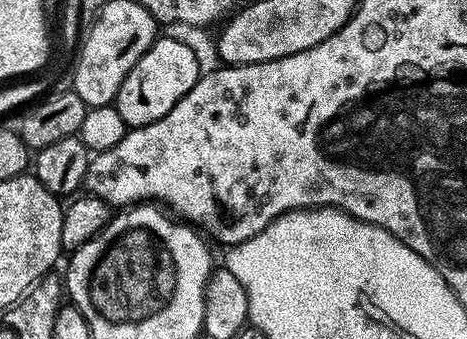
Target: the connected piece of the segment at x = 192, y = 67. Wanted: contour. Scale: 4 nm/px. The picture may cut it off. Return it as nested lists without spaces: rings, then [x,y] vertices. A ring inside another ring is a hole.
[[[159,36],[150,45],[148,52],[136,60],[132,72],[124,76],[124,84],[120,84],[116,99],[120,116],[124,116],[130,128],[152,124],[160,120],[160,116],[172,112],[174,105],[197,84],[199,77],[197,52],[178,38]]]

